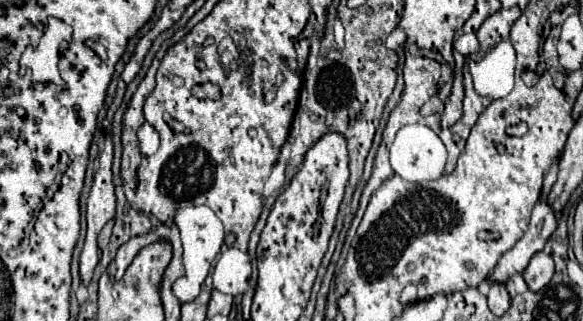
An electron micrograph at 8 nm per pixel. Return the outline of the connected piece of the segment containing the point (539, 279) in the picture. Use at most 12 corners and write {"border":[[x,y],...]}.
{"border":[[537,252],[523,270],[531,290],[549,284],[553,258]]}

